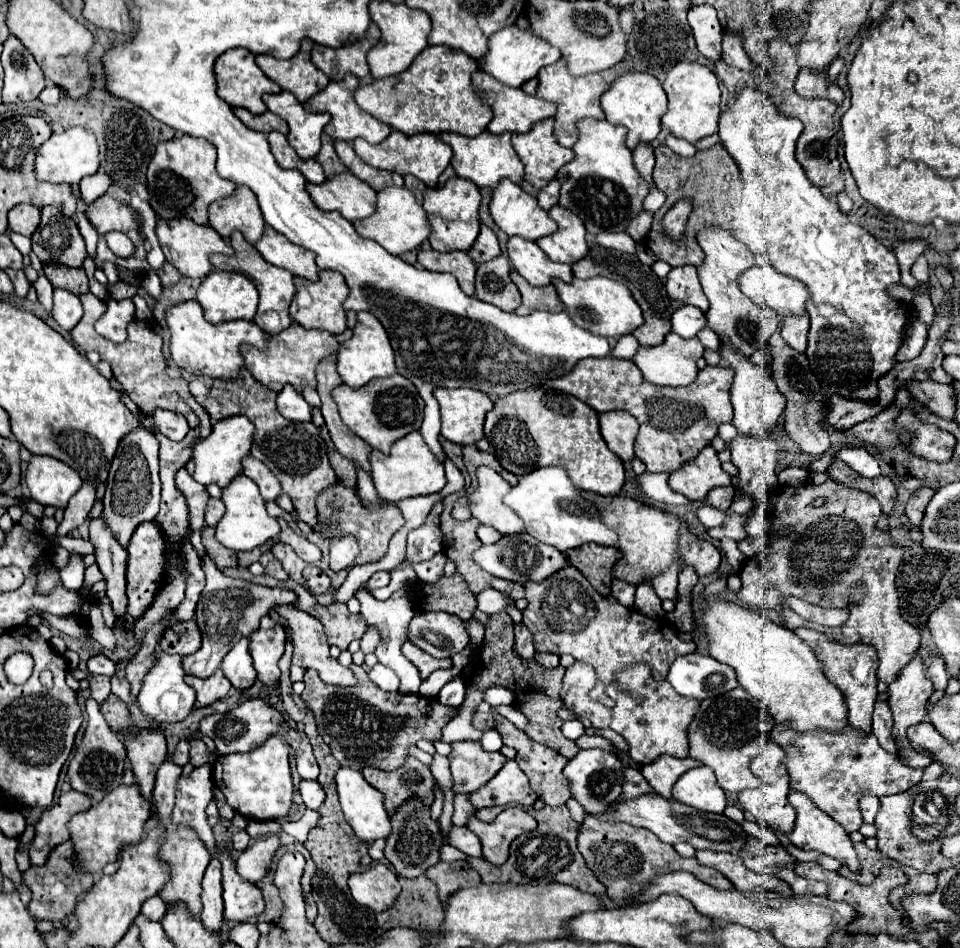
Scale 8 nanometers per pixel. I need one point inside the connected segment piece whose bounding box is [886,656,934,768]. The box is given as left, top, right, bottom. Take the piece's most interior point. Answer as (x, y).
(907, 696)

